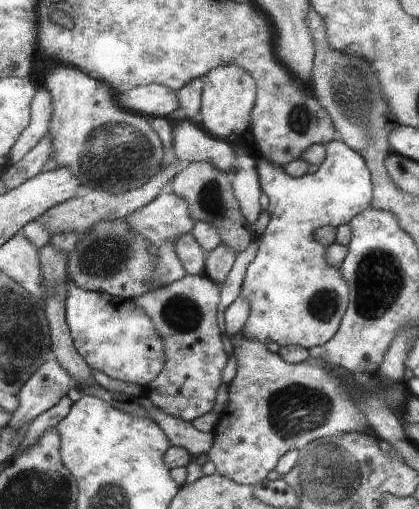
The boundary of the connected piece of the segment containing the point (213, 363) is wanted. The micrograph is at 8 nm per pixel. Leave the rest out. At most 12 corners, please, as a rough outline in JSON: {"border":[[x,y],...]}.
{"border":[[187,274],[132,301],[165,343],[144,395],[212,411],[226,357],[220,284]]}

